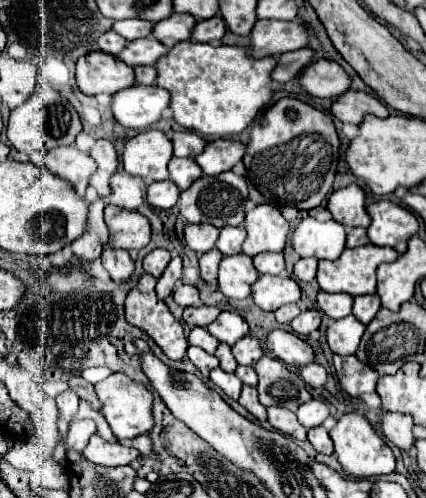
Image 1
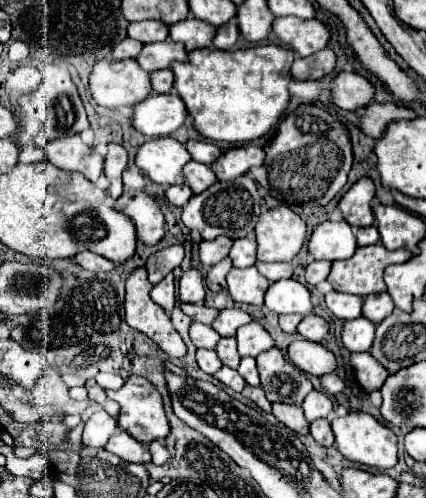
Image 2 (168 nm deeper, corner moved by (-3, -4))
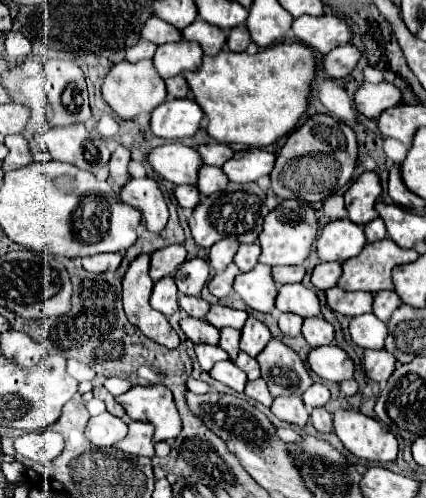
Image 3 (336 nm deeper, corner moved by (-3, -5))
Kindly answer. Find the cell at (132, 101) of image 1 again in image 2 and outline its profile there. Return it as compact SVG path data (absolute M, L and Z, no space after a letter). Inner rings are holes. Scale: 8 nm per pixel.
M177 92L151 94L145 102L139 102L135 106L133 126L149 138L161 138L183 126L185 118L187 106Z

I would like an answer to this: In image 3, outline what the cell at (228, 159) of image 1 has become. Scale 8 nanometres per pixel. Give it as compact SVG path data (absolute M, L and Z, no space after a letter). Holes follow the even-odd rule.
M251 147L245 151L237 151L223 165L223 171L233 183L251 183L261 175L269 175L273 163L275 163L275 153Z

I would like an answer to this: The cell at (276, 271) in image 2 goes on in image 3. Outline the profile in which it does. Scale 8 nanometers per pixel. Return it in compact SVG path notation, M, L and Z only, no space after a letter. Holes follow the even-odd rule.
M295 265L295 267L273 267L273 279L277 285L285 285L285 283L301 283L305 275L305 267L303 265Z

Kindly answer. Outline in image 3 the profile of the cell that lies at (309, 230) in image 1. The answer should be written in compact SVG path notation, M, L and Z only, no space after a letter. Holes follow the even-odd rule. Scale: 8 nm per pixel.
M337 219L327 223L317 235L317 257L321 261L347 261L355 257L365 245L363 227L349 219Z

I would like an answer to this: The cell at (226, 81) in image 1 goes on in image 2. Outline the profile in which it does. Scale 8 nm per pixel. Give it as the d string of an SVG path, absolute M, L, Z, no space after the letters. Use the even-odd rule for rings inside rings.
M267 44L247 50L199 48L189 52L189 62L175 62L175 90L187 104L201 136L217 142L251 142L265 136L285 114L291 94L289 82L295 52Z

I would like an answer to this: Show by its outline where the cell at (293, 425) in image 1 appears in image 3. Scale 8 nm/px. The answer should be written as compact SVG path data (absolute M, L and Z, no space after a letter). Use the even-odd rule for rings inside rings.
M289 395L289 397L277 397L271 405L271 413L287 423L293 423L297 427L305 427L309 421L309 413L303 405L303 399L297 395Z

